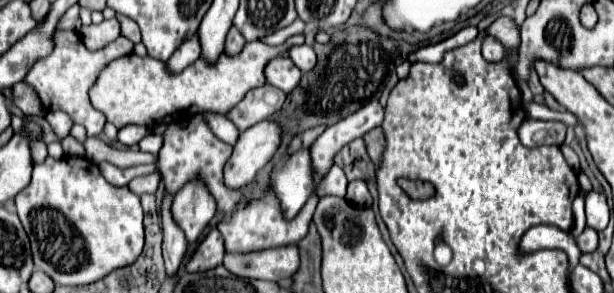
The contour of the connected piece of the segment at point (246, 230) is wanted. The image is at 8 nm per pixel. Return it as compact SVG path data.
M272 194L238 208L232 214L232 218L222 220L218 224L218 230L222 232L222 238L226 242L226 252L248 254L248 252L260 252L260 250L268 250L268 248L298 244L308 234L308 226L310 226L316 202L318 202L316 198L308 200L308 204L300 210L300 214L294 220L284 220L284 216L280 214L280 208L278 208L278 200Z

